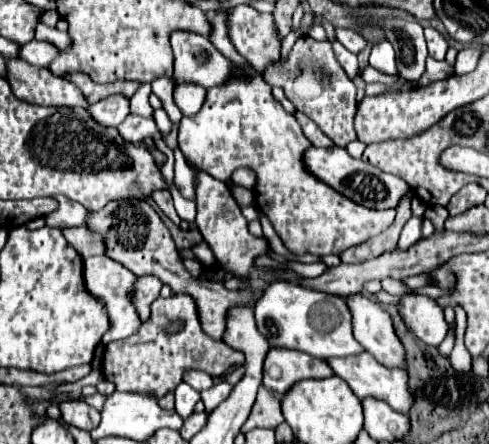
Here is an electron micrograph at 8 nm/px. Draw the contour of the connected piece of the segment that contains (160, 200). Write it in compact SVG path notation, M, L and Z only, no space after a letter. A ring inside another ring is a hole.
M157 190L157 194L153 194L153 200L155 200L155 204L161 208L161 212L175 224L175 226L179 226L179 222L181 222L181 218L177 216L177 212L175 212L175 208L173 208L173 198L171 198L171 194L167 192L167 190Z

